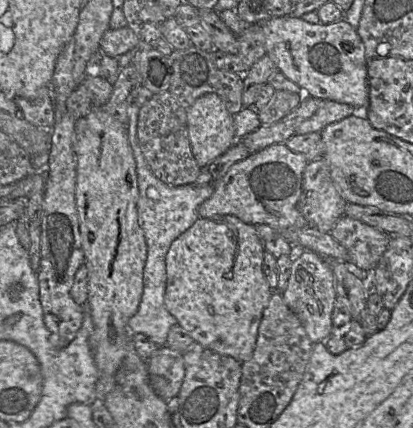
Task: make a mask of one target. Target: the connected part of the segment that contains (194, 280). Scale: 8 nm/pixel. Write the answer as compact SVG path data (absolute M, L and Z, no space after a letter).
M235 216L198 218L166 254L167 310L194 342L240 363L250 360L258 327L273 290L262 270L264 244L255 226Z

